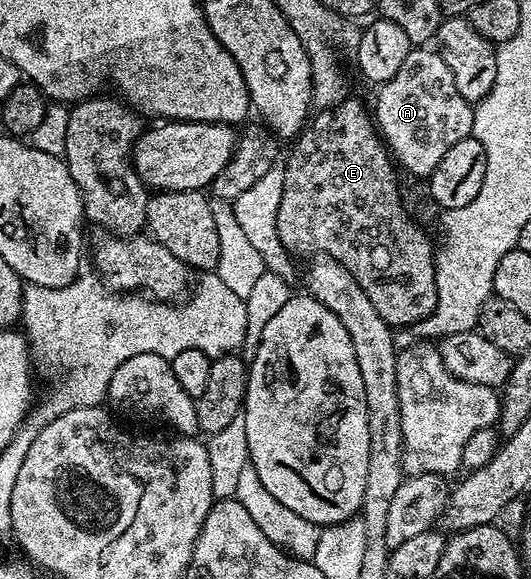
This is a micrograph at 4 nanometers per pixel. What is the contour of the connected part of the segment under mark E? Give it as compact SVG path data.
M347 97L340 102L337 102L336 107L332 107L320 114L318 112L313 116L309 125L303 130L302 134L295 138L294 146L285 163L282 165L284 173L284 192L281 197L279 212L277 213L277 233L280 236L281 244L287 249L290 254L298 257L298 255L314 255L312 257L323 257L336 260L338 264L344 265L356 279L356 283L360 285L364 293L368 296L368 301L376 308L376 313L384 318L386 324L392 329L409 328L410 325L416 324L421 320L426 319L435 311L438 304L436 297L435 273L436 253L434 245L431 245L429 237L425 231L415 223L402 199L400 185L398 183L397 168L393 158L389 152L389 148L385 144L379 133L376 123L369 111L369 108L358 99Z

